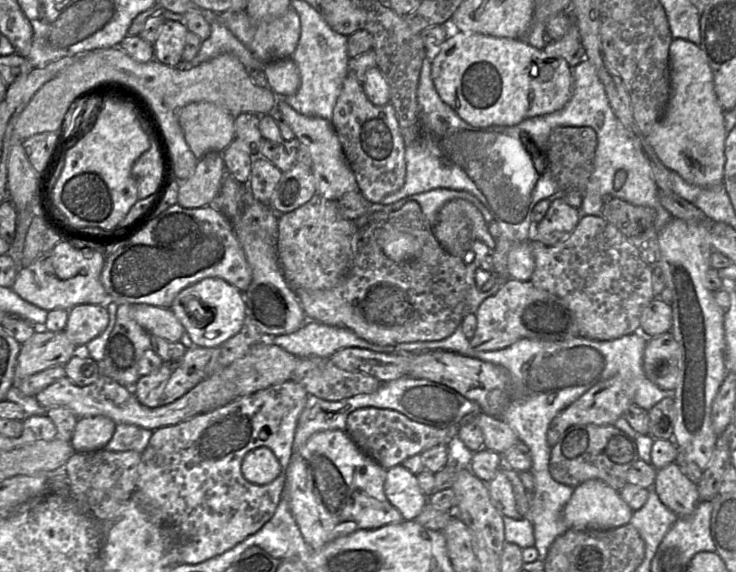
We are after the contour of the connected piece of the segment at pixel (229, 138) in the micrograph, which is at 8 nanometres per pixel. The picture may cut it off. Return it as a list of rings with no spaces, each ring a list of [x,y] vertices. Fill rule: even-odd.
[[[214,103],[188,104],[180,110],[178,122],[197,159],[208,152],[223,152],[235,138],[234,116]]]

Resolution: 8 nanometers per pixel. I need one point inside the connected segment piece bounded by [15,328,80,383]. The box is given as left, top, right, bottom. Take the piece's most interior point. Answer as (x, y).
(44, 349)

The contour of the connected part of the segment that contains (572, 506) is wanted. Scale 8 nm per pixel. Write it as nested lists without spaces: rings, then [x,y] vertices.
[[[599,479],[576,486],[563,508],[563,518],[569,528],[616,528],[629,523],[632,513],[619,491]]]

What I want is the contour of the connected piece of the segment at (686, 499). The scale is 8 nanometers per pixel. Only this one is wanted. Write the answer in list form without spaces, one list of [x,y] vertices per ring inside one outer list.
[[[675,462],[657,469],[653,489],[677,517],[690,516],[700,502],[697,485],[685,476]]]

